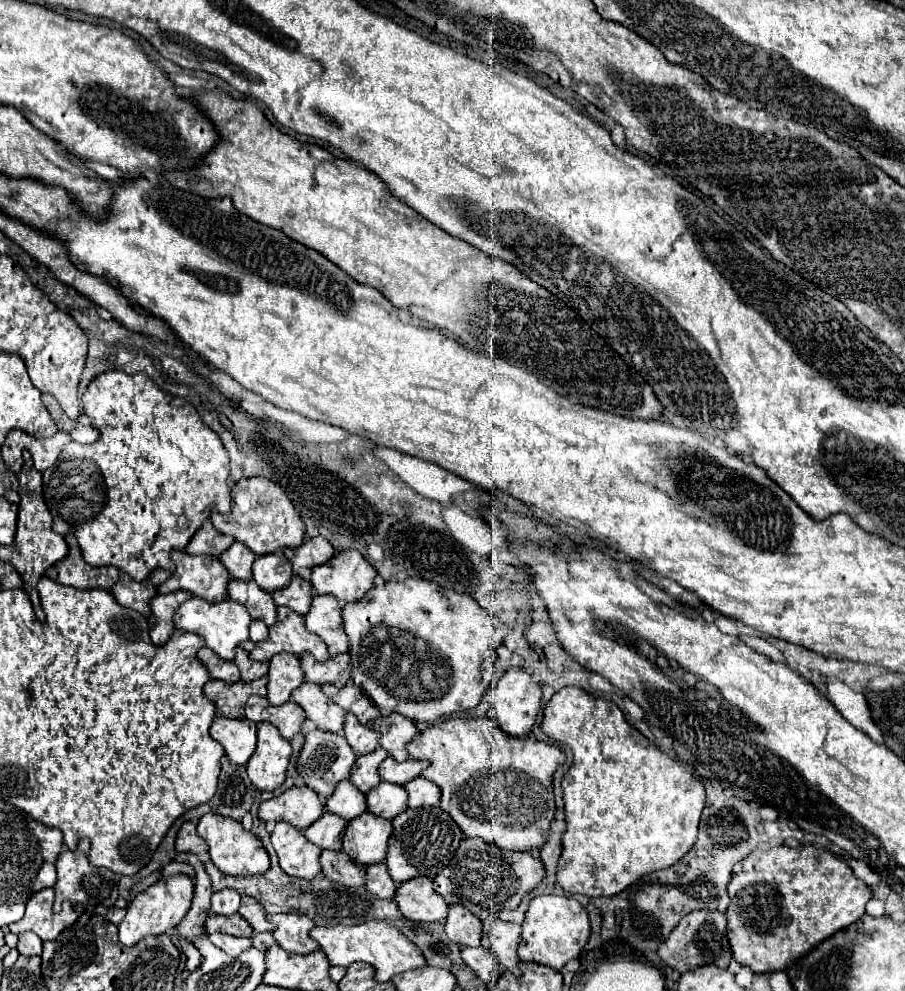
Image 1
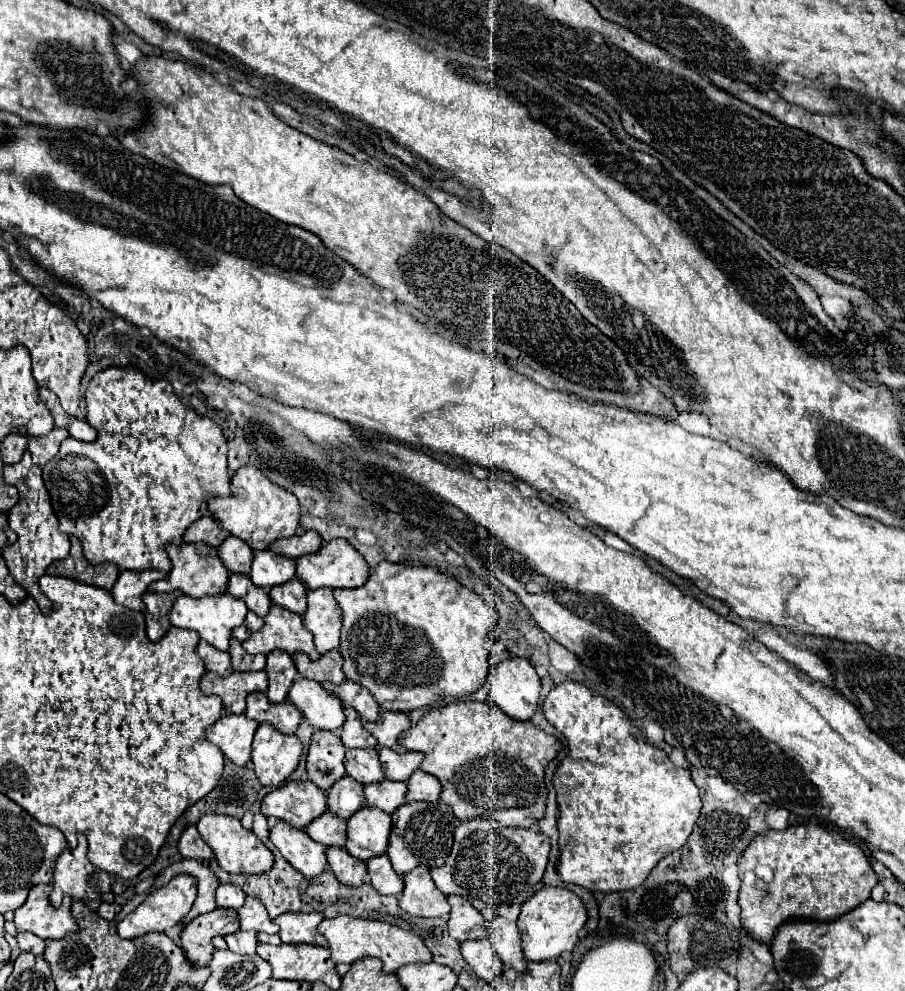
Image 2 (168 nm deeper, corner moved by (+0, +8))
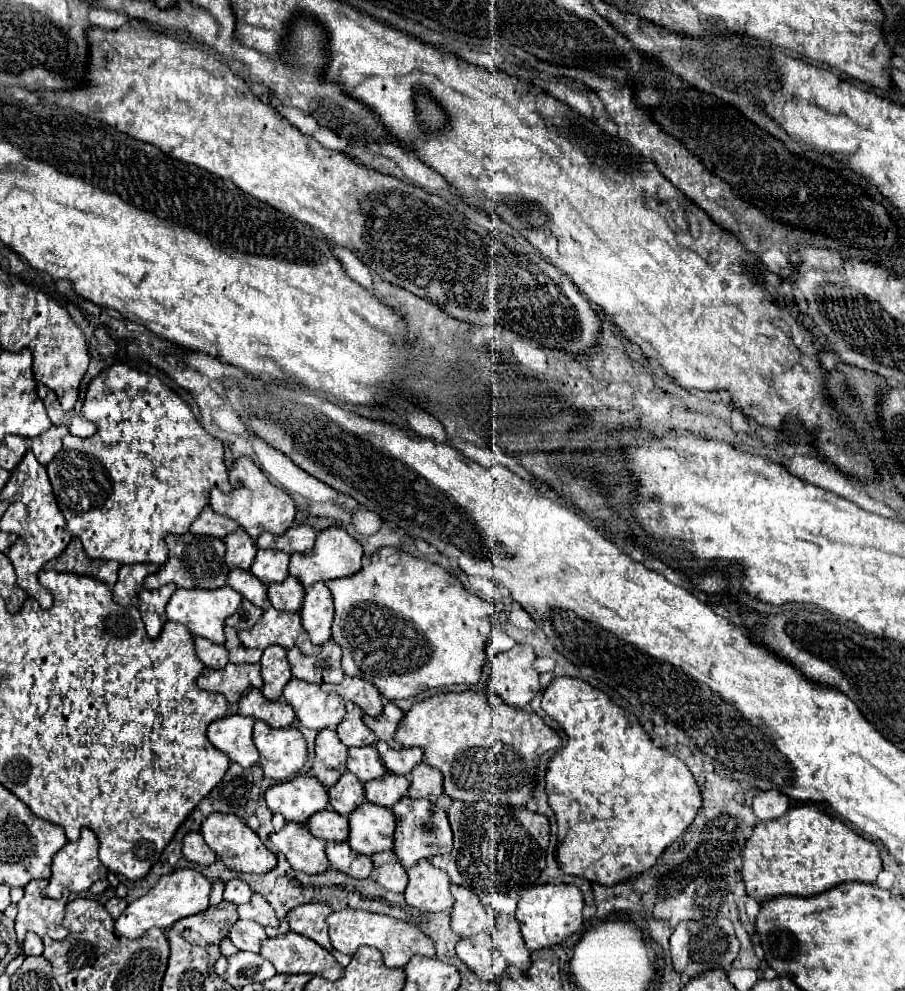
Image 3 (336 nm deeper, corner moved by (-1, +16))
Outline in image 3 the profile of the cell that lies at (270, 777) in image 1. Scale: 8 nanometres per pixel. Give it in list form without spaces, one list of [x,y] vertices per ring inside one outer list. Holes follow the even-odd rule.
[[[266,722],[254,724],[254,744],[260,752],[260,768],[266,778],[286,780],[304,766],[308,750],[298,728],[270,728]]]

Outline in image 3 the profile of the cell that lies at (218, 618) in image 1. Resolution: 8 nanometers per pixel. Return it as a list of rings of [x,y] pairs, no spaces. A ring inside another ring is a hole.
[[[222,586],[216,590],[176,590],[170,602],[166,604],[166,618],[184,624],[196,636],[204,636],[216,644],[224,644],[224,620],[238,610],[240,602],[240,592],[236,592],[230,586]]]

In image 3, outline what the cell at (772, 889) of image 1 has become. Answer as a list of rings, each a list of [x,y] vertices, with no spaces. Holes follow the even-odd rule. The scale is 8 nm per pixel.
[[[802,804],[790,808],[782,818],[770,822],[758,822],[752,838],[746,842],[742,850],[742,880],[746,884],[748,896],[762,900],[772,900],[778,896],[816,896],[826,890],[832,890],[844,882],[876,882],[878,872],[882,870],[882,860],[878,856],[878,848],[874,842],[850,830],[838,818],[830,818],[820,812],[814,804]]]

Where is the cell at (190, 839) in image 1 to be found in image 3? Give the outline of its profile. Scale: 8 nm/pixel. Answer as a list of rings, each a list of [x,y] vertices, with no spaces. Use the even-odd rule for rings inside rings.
[[[188,832],[182,840],[182,852],[188,860],[198,862],[198,864],[212,864],[216,860],[216,852],[204,842],[200,832]]]

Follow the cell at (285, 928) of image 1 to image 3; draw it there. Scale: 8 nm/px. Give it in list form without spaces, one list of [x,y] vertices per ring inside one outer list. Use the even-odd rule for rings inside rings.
[[[302,904],[302,906],[292,908],[286,920],[292,932],[308,936],[314,942],[318,942],[322,948],[332,952],[332,944],[328,938],[328,926],[326,926],[326,916],[330,912],[332,908],[328,908],[326,904]]]

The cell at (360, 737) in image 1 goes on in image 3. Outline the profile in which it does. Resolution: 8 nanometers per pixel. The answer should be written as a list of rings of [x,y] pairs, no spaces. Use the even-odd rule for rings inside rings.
[[[346,702],[346,718],[338,724],[336,732],[338,738],[342,740],[342,744],[346,746],[368,746],[376,742],[376,734],[372,730],[366,728],[366,724],[362,722],[362,710],[360,706]]]

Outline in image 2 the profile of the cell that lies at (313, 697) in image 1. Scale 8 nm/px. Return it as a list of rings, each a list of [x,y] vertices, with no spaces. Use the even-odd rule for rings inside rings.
[[[295,678],[289,690],[289,702],[297,706],[303,718],[315,730],[339,730],[345,722],[341,700],[331,696],[317,682],[307,678]]]

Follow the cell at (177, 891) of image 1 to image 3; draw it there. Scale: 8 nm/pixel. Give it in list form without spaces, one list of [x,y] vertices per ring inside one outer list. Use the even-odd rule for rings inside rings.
[[[194,868],[174,870],[172,874],[162,876],[156,882],[156,886],[148,890],[148,894],[128,904],[128,908],[116,920],[116,930],[126,938],[140,938],[150,928],[166,930],[180,918],[204,912],[208,908],[208,894],[210,894],[210,882],[198,870]]]

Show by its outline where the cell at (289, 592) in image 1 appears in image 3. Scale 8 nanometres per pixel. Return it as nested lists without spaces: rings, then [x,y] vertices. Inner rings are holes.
[[[288,576],[284,582],[268,584],[268,600],[274,608],[296,612],[304,602],[304,586],[294,576]]]

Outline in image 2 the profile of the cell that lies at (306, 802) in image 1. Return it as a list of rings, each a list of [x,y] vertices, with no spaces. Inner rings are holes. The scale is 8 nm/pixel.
[[[287,782],[285,786],[267,794],[261,802],[265,816],[275,816],[293,828],[305,828],[311,820],[327,810],[325,792],[313,782]]]

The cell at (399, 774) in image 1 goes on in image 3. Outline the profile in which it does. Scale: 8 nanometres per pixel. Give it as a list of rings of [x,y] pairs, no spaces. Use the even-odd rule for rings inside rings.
[[[382,740],[376,742],[376,748],[378,748],[378,754],[380,754],[384,766],[394,774],[408,776],[412,772],[412,768],[422,762],[422,750],[420,748],[394,750],[388,744],[384,744]]]

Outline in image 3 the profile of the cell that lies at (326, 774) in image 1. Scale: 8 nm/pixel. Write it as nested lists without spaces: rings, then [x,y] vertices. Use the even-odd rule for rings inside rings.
[[[320,730],[316,736],[316,756],[312,762],[314,776],[328,788],[338,782],[346,772],[346,746],[340,744],[340,738],[334,730]]]

